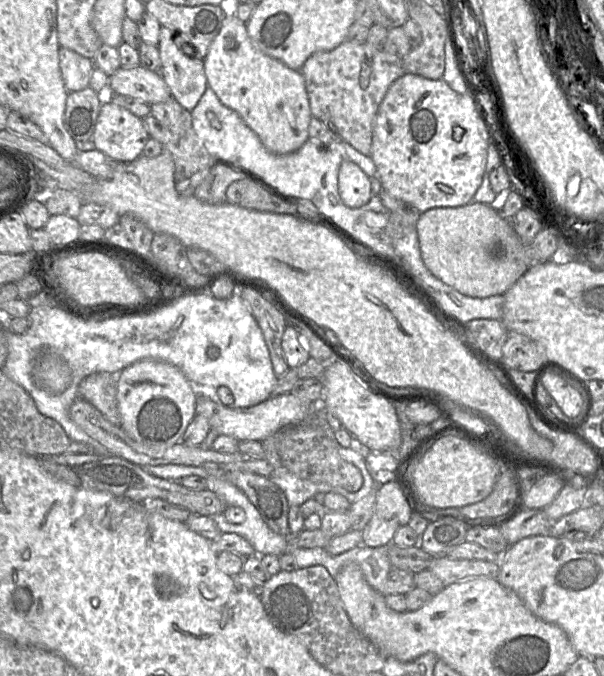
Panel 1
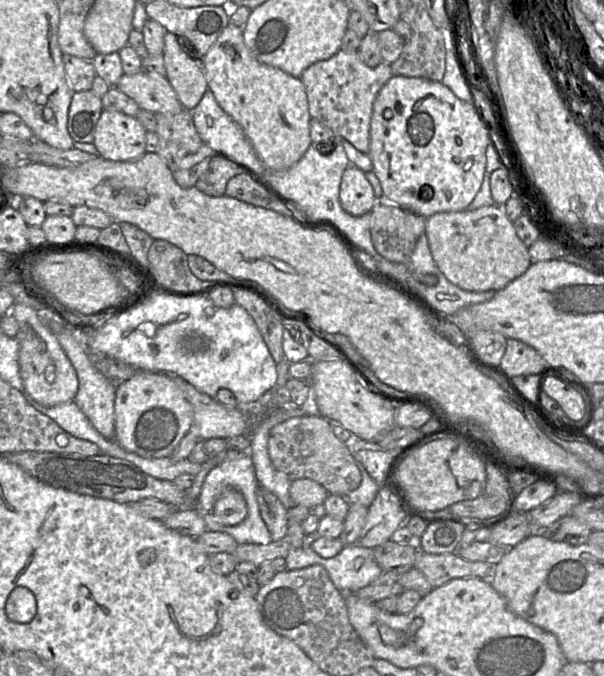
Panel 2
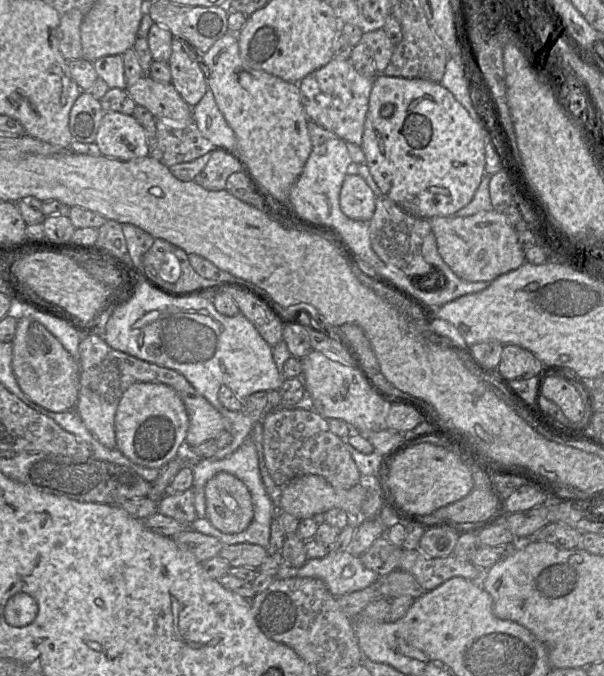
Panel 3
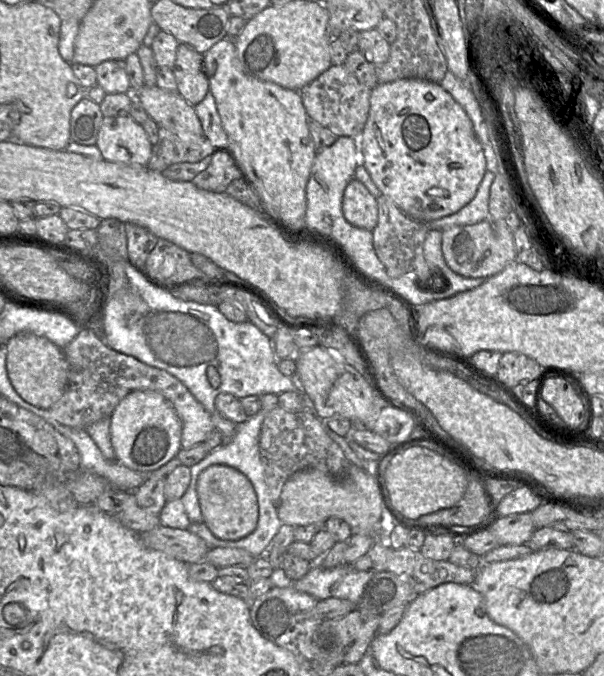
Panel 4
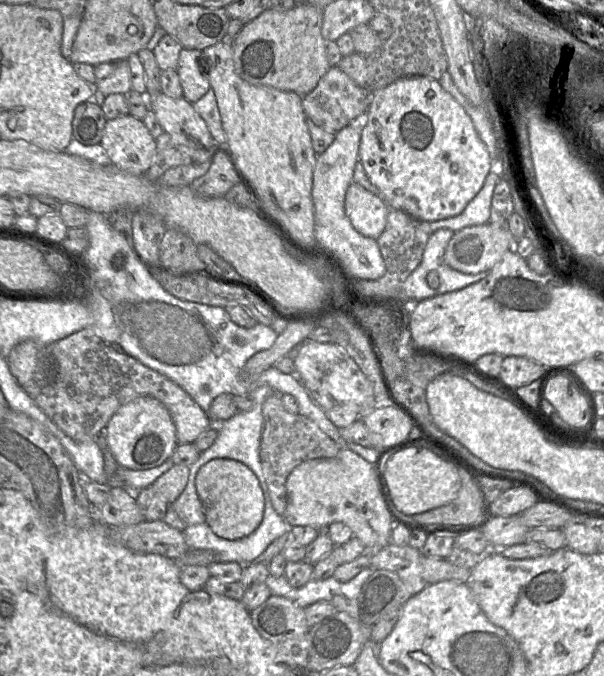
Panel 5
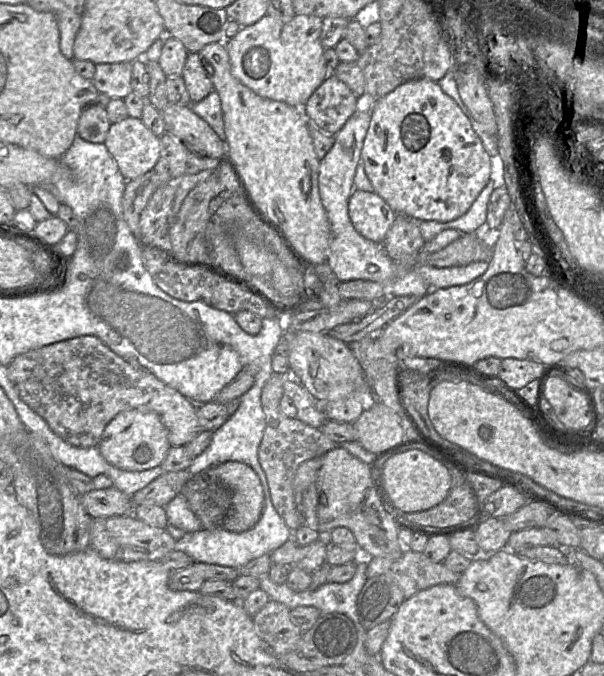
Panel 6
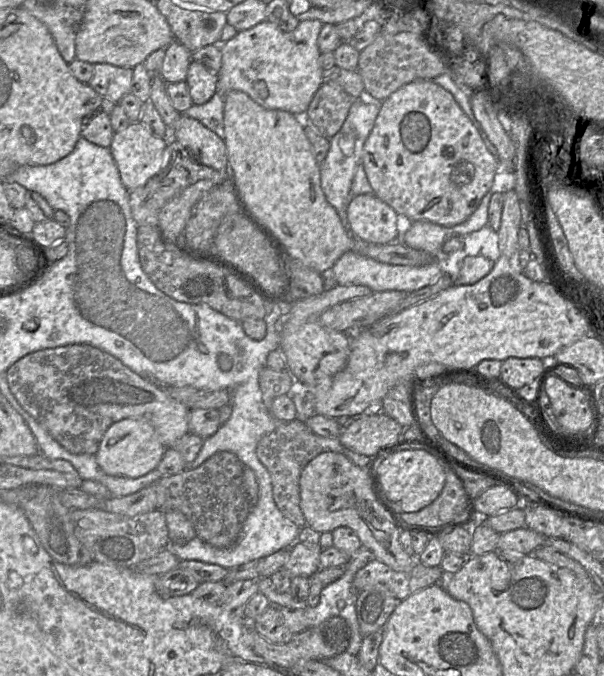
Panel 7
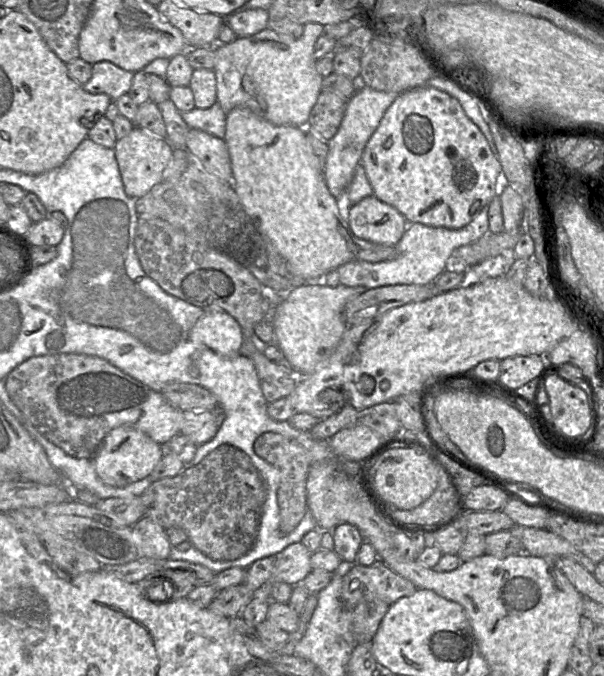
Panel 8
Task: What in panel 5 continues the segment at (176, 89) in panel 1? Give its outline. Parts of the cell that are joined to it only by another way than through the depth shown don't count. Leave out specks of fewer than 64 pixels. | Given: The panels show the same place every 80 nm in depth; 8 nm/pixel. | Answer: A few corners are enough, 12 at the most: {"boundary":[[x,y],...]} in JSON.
{"boundary":[[183,48],[176,70],[183,97],[197,102],[210,90],[202,51]]}

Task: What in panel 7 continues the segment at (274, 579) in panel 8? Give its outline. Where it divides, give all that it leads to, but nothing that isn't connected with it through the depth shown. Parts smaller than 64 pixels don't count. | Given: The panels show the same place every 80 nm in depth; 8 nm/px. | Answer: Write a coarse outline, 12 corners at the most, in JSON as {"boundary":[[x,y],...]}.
{"boundary":[[296,541],[284,565],[291,576],[311,577],[320,570],[319,545]]}

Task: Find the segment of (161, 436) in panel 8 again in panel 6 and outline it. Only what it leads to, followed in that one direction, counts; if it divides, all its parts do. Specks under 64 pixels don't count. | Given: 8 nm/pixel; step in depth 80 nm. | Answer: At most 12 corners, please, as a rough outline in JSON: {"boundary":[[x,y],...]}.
{"boundary":[[92,335],[7,365],[20,398],[75,447],[131,409],[171,446],[202,431],[196,403]]}

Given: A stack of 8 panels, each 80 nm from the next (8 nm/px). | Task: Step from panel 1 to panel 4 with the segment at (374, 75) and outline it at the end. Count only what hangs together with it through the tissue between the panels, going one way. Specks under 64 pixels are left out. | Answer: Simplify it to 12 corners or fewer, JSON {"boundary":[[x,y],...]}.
{"boundary":[[344,65],[300,90],[309,120],[359,138],[371,90]]}

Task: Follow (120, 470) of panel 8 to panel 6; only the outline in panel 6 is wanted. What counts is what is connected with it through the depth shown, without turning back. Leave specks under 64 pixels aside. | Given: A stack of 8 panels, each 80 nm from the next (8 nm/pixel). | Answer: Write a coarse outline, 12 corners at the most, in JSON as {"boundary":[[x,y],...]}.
{"boundary":[[131,409],[97,447],[111,465],[161,465],[171,444],[157,413]]}

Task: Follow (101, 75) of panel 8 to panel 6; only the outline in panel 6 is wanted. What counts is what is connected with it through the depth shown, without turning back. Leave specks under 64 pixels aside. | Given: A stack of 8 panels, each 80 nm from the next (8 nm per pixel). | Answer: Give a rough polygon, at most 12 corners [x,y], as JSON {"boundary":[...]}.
{"boundary":[[132,63],[97,64],[99,94],[124,99],[133,91]]}

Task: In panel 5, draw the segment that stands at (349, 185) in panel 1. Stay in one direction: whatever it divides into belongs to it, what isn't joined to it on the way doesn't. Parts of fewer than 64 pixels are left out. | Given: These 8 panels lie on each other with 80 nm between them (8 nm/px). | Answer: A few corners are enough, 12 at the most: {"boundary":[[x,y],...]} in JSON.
{"boundary":[[352,182],[345,213],[354,229],[377,240],[389,207]]}

